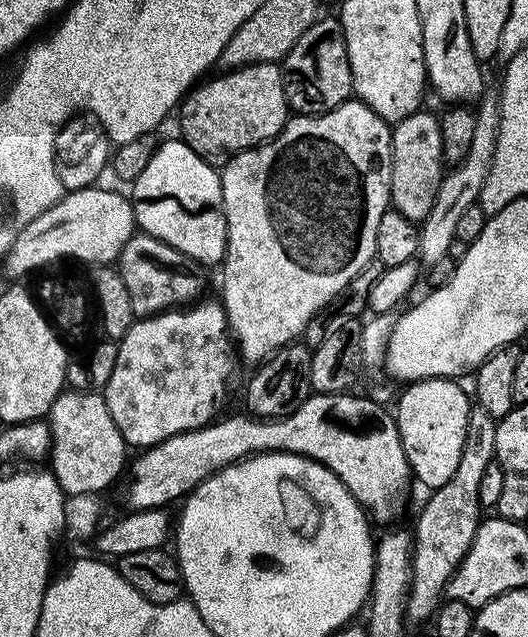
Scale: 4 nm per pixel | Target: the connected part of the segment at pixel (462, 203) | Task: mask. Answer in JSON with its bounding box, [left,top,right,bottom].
[418,86,500,265]

